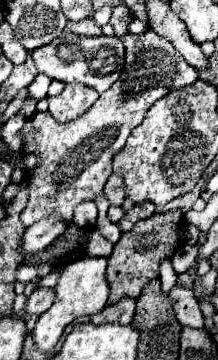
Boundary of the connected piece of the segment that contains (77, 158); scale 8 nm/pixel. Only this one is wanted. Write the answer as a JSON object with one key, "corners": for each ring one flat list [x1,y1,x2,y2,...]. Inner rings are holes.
{"corners":[[151,28,143,34,129,32,121,36,121,42,125,46,121,78,105,90,85,114,61,124,49,112,37,112,19,132,23,146,17,154,25,166,25,182,29,190,29,204,21,212,21,222,25,226,51,214,59,214,65,224,71,224,75,206,95,200,103,192,103,186,111,176,113,154,125,146,127,136,143,122,151,104,173,88,189,86,199,78,197,70,185,62,173,44]]}

